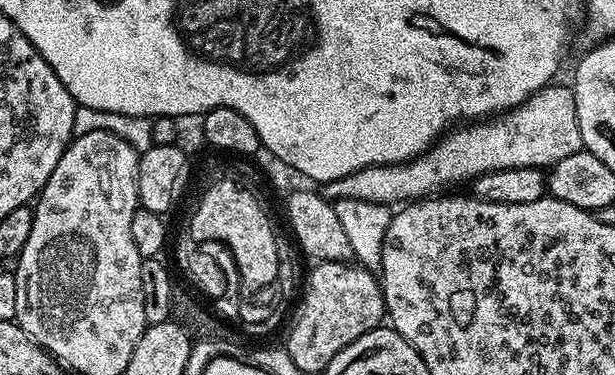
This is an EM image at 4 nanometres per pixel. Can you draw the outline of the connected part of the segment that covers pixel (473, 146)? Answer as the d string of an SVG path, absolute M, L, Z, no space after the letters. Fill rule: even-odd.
M571 86L543 87L522 105L505 111L499 117L457 125L440 136L432 148L407 163L391 163L388 167L367 167L341 179L330 181L323 188L325 199L361 199L387 205L404 205L431 196L435 187L448 189L451 183L477 179L487 171L539 167L551 169L562 157L585 150L575 116L575 93Z

